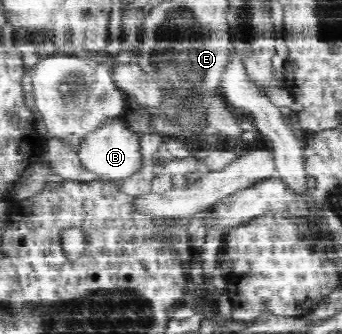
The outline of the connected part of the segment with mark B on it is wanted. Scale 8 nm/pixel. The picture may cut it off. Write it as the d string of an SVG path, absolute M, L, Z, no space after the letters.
M121 118L111 120L108 124L89 132L78 155L81 164L88 172L98 176L102 181L111 182L118 189L124 187L126 180L132 179L146 166L140 134L132 132Z

